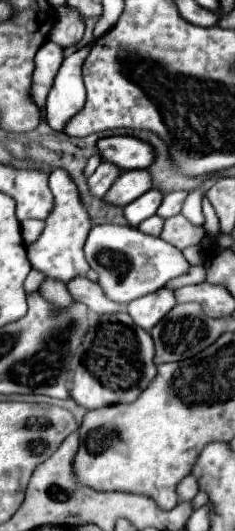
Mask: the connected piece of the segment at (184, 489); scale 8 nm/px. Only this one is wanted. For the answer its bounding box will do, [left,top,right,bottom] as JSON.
[179,477,199,499]

